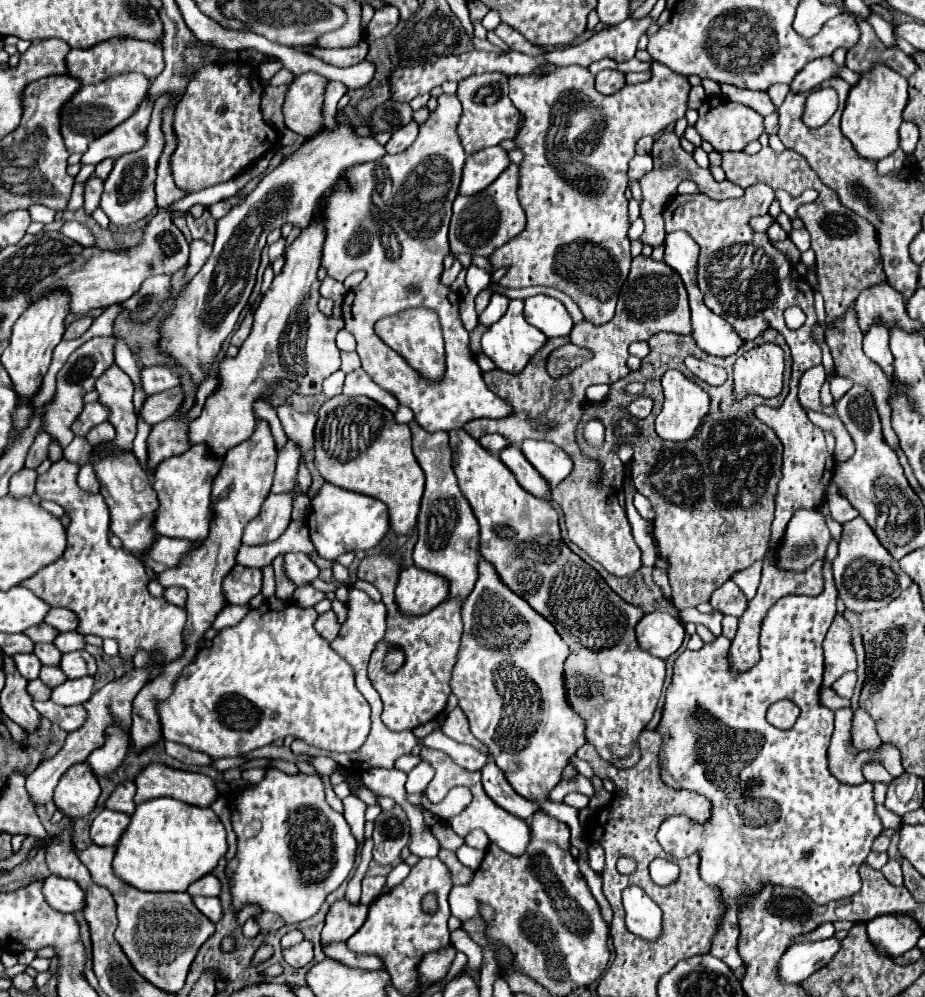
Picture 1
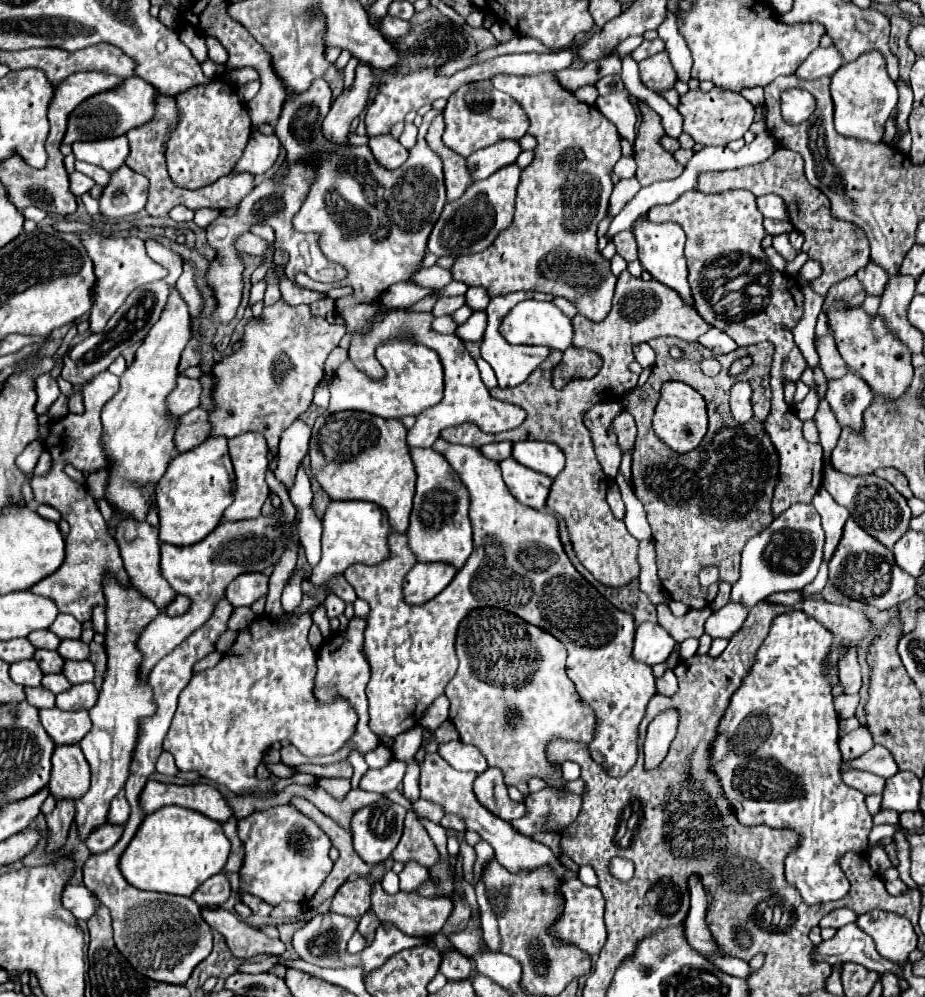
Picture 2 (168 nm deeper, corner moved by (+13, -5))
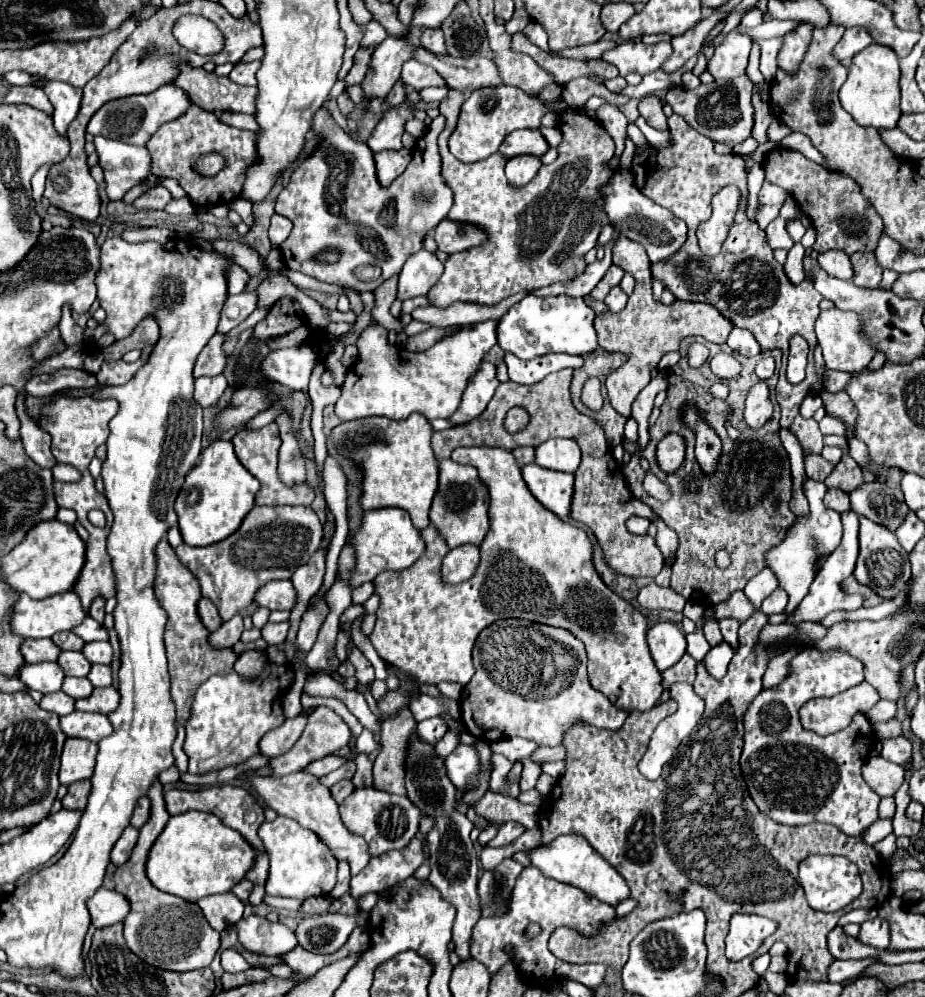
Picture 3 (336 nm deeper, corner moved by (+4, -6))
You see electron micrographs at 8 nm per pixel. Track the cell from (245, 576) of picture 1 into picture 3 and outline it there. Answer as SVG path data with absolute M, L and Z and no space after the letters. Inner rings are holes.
M270 581L254 595L254 603L266 609L292 609L296 591L290 581Z

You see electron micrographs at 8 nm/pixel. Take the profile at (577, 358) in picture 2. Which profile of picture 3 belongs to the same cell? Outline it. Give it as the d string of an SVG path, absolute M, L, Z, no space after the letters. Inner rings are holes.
M596 349L596 351L588 353L584 357L584 365L580 369L576 369L574 371L574 377L572 377L570 393L572 393L574 407L580 411L580 405L584 405L580 401L580 393L582 393L584 381L588 377L598 377L600 381L604 381L604 377L608 373L612 373L614 369L618 369L624 361L626 361L626 357L622 353L610 353L610 351L604 351L604 349Z

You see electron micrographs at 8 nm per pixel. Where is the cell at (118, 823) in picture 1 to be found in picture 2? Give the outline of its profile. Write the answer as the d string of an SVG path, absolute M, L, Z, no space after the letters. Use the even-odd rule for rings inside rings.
M105 824L99 828L99 832L91 832L89 838L85 840L85 844L93 854L101 854L101 852L107 852L109 848L113 848L121 834L123 834L123 826Z

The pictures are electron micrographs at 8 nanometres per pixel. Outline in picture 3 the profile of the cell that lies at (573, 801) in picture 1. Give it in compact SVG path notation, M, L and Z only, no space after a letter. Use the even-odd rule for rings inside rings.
M528 757L522 761L524 761L524 771L522 771L522 779L520 779L520 789L528 791L528 789L534 789L538 777L542 775L542 769L534 761L528 761Z

